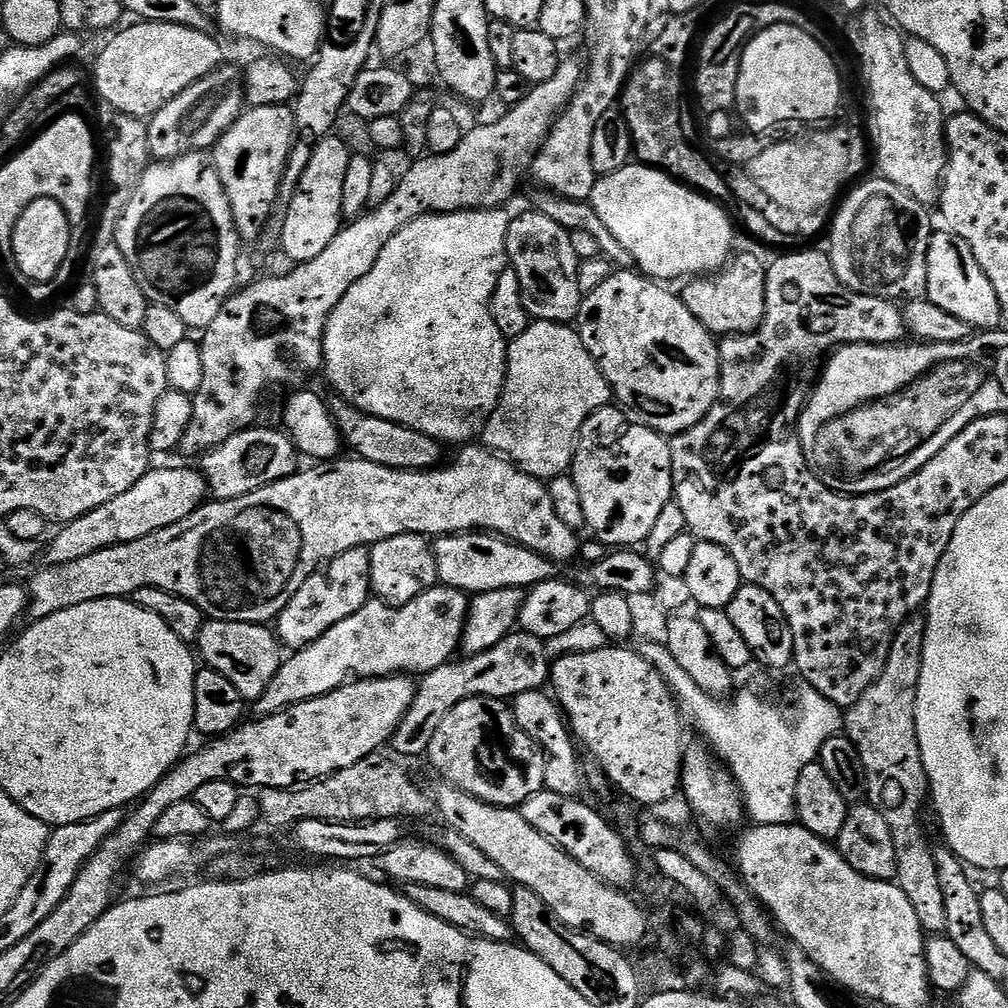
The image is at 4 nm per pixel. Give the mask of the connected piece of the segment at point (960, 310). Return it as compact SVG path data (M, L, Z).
M936 230L928 239L928 291L926 299L934 302L946 314L962 318L973 330L996 330L1001 327L1002 317L998 306L998 294L990 286L990 278L982 274L982 266L974 258L970 246L958 234L947 230Z

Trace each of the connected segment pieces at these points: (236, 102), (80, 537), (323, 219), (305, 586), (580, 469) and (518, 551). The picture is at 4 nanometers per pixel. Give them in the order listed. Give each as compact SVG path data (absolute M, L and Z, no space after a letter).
M231 62L225 63L206 78L194 82L178 98L166 102L162 110L147 121L148 141L153 157L157 161L173 160L191 152L207 153L215 149L216 144L230 126L246 111L244 99L244 74Z
M153 467L142 478L138 478L138 482L134 482L126 494L118 494L118 498L106 502L106 506L98 506L98 510L90 510L90 514L82 514L82 518L63 525L60 533L43 549L43 563L49 568L62 566L66 562L78 562L78 558L86 558L86 554L106 550L115 544L146 538L166 526L174 526L185 520L209 496L203 471Z
M333 134L324 137L312 149L310 166L306 166L306 174L302 174L302 182L298 182L298 190L290 202L290 210L286 214L286 226L282 226L280 248L292 259L293 265L310 262L310 258L318 258L330 242L340 233L342 227L342 186L346 179L346 166L353 153Z
M369 549L346 550L346 554L338 554L338 558L329 560L313 576L306 578L306 582L302 582L302 590L290 598L288 605L276 617L274 631L285 649L305 648L322 638L330 626L338 626L338 622L350 618L350 614L358 614L371 596Z
M616 406L599 408L582 426L580 438L576 441L576 454L572 457L570 475L578 486L578 494L582 494L587 531L601 544L616 550L643 545L650 530L654 530L654 522L658 522L658 514L662 514L662 506L674 500L669 441L654 429L629 418Z
M461 532L454 536L442 536L435 541L436 565L439 583L446 588L456 588L465 594L523 588L531 590L547 580L557 579L557 561L546 558L529 548L505 540L503 536L481 532Z

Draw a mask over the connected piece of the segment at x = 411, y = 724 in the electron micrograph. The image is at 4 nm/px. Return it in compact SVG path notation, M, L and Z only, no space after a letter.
M513 630L498 646L490 646L490 650L463 659L438 666L438 670L430 670L419 677L414 702L390 741L390 748L397 752L397 757L423 757L430 746L430 738L434 738L434 730L442 726L442 718L446 718L458 702L479 696L511 702L518 694L541 691L550 680L548 645L529 632Z

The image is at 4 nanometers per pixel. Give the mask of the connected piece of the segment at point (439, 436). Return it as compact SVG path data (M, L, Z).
M482 208L479 210L465 210L462 212L445 212L443 214L429 214L420 216L414 222L407 224L402 230L398 230L398 234L394 234L394 238L390 238L390 242L386 242L386 246L382 250L382 254L378 254L378 262L374 262L374 266L370 270L370 274L366 274L364 279L354 282L354 286L350 286L350 290L346 294L346 298L342 298L342 302L338 302L338 306L330 314L328 325L324 331L324 362L322 372L328 375L328 380L332 383L332 388L339 399L353 404L358 410L370 414L374 418L386 418L390 422L398 422L407 428L418 430L422 434L426 434L430 438L443 442L445 445L456 444L455 446L464 446L469 442L475 441L477 437L484 431L484 424L490 418L490 414L494 414L494 410L500 401L500 395L504 389L504 373L508 370L508 344L505 341L502 330L498 330L498 326L494 326L494 318L490 314L490 298L494 286L498 282L498 278L503 274L504 269L509 267L508 263L508 247L506 246L506 234L508 227L512 221L512 216L507 213L504 208Z

